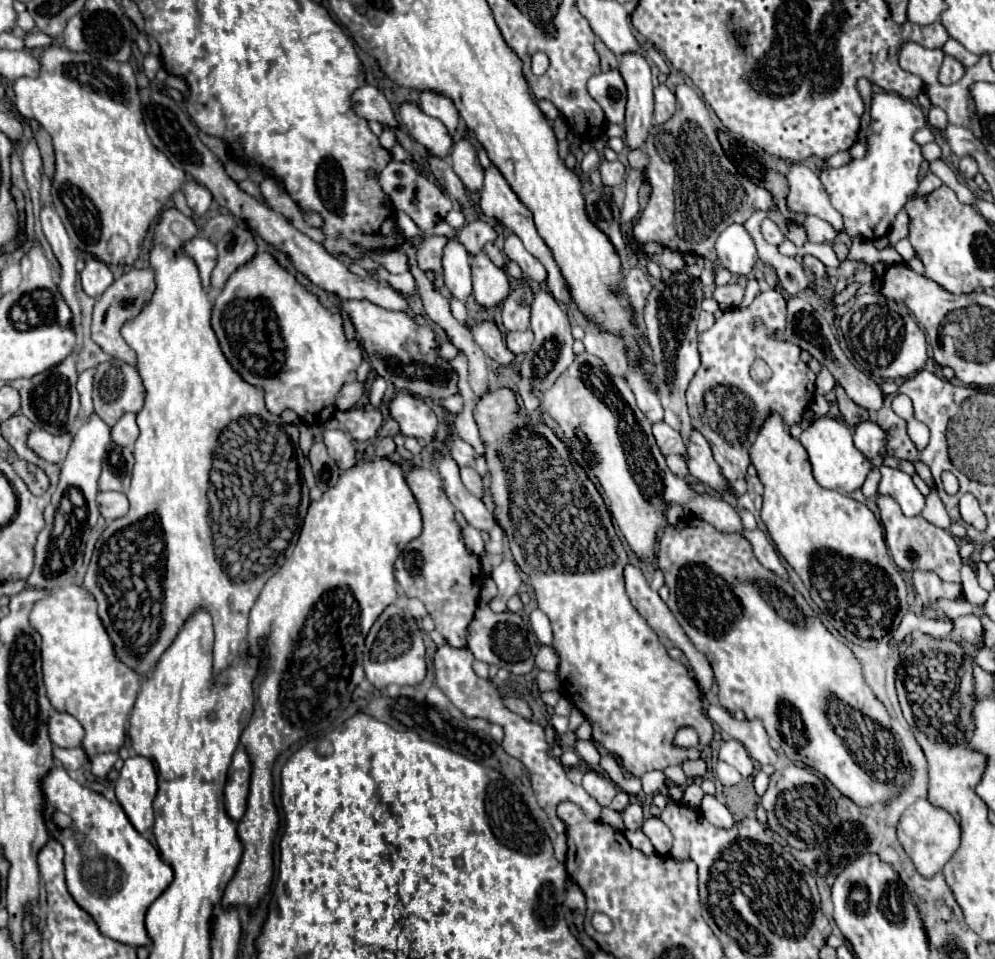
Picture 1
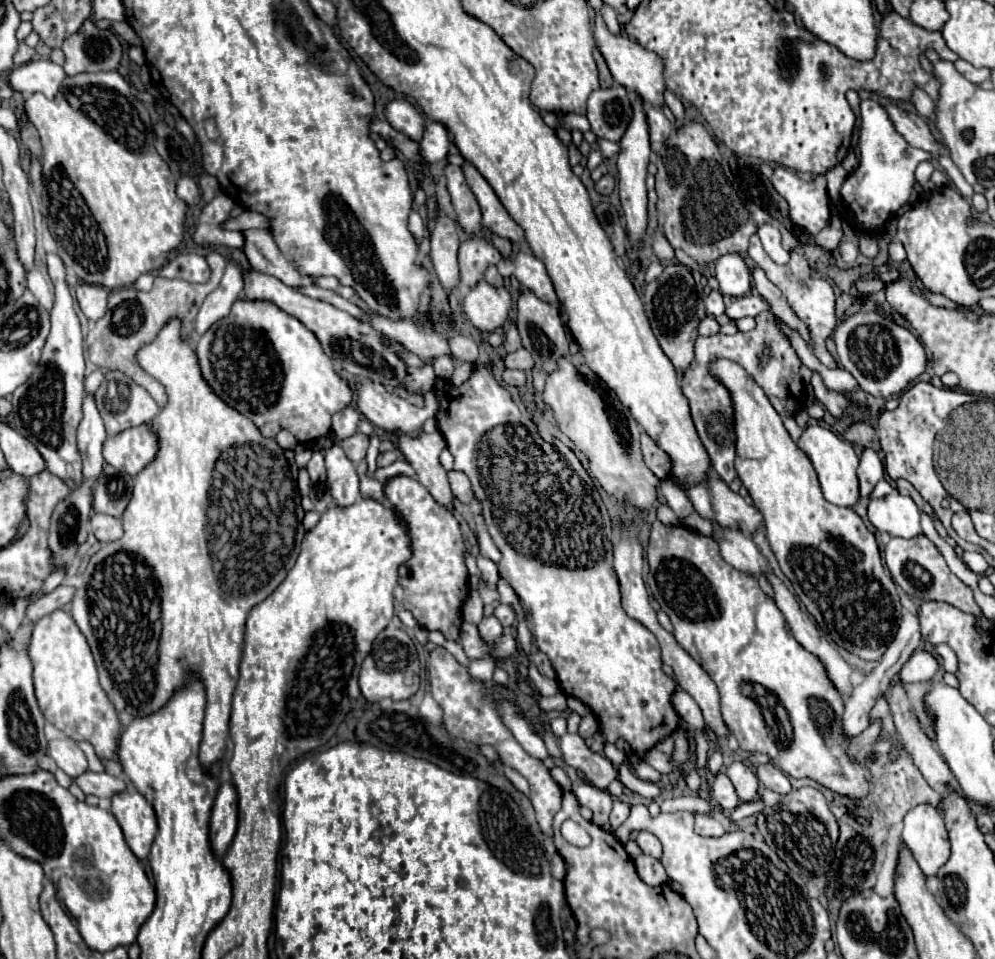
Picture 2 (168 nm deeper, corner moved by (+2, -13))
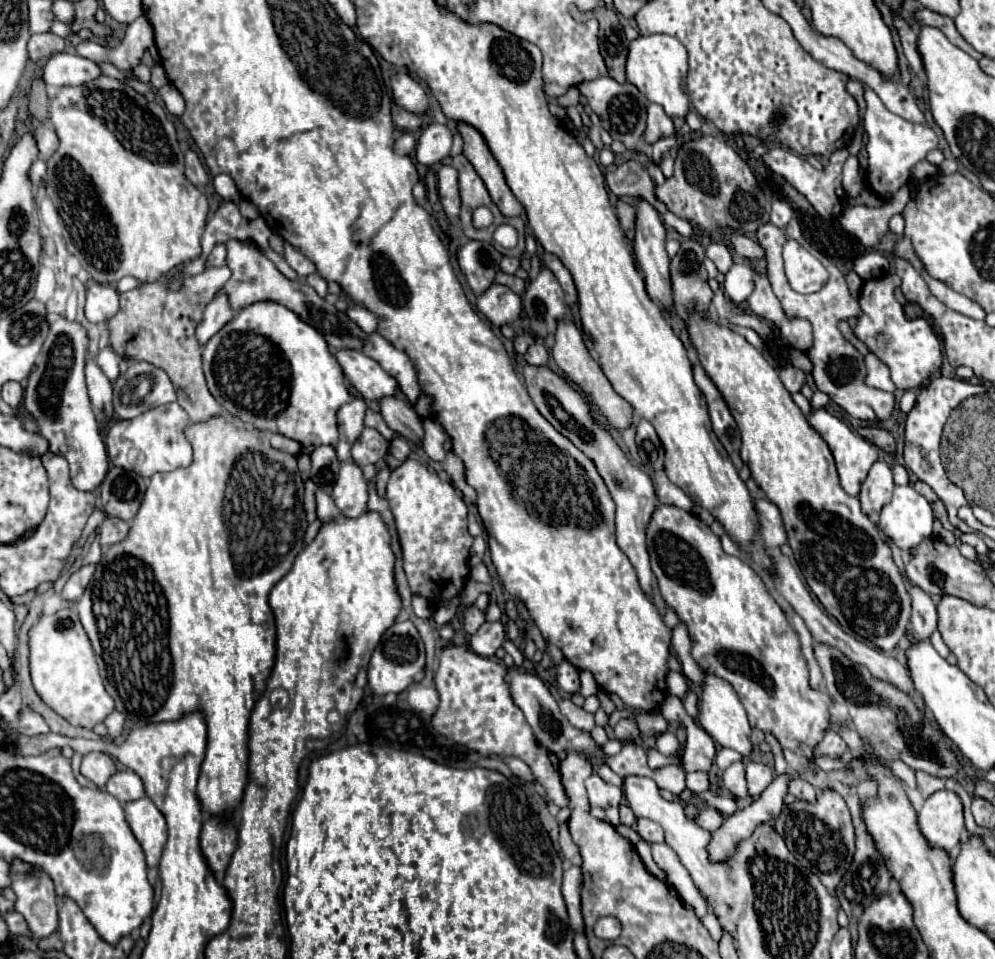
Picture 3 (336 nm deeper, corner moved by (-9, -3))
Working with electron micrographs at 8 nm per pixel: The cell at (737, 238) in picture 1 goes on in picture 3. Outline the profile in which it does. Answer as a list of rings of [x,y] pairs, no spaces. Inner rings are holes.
[[[735,263],[725,275],[725,293],[733,303],[743,303],[753,293],[755,271],[745,263]]]

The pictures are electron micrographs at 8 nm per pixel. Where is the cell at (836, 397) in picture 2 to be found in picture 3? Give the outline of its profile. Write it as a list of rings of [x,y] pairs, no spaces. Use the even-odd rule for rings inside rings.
[[[793,217],[787,227],[779,229],[775,227],[773,223],[765,223],[757,229],[757,241],[761,243],[761,247],[765,249],[765,261],[767,261],[767,275],[769,275],[769,281],[773,285],[773,291],[777,295],[777,299],[781,301],[783,305],[783,311],[785,315],[789,315],[791,319],[793,317],[799,317],[799,319],[807,319],[813,327],[813,347],[809,347],[805,353],[807,357],[811,359],[813,363],[813,379],[815,379],[815,385],[819,391],[827,393],[841,409],[845,409],[851,417],[855,419],[863,419],[863,421],[883,421],[883,419],[889,419],[891,413],[893,413],[893,407],[895,407],[895,397],[893,393],[885,393],[885,391],[879,391],[879,389],[873,389],[865,383],[865,377],[867,377],[867,367],[865,367],[865,357],[841,335],[837,323],[841,319],[851,319],[851,317],[859,317],[861,315],[861,307],[859,303],[851,297],[849,289],[847,289],[847,283],[845,283],[845,275],[825,257],[821,255],[819,251],[813,251],[813,247],[805,241],[803,233],[801,233],[801,227],[799,227],[799,219]],[[789,239],[795,239],[799,241],[807,251],[811,251],[823,265],[825,269],[829,271],[829,285],[825,285],[819,293],[813,293],[813,295],[801,295],[797,291],[791,289],[787,277],[785,277],[785,271],[783,271],[783,257],[781,257],[781,251],[783,251],[783,245],[785,241]]]

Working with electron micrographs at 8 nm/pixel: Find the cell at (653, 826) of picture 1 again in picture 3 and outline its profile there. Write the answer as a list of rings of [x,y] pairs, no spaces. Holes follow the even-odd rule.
[[[637,819],[635,831],[647,843],[663,843],[663,831],[661,831],[661,827],[655,821],[651,821],[651,819]]]

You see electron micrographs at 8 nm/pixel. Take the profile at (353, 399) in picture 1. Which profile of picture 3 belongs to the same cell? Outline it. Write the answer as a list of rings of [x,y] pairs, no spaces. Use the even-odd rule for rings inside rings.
[[[351,399],[337,411],[337,425],[339,425],[339,445],[337,445],[337,459],[345,461],[351,457],[351,445],[359,439],[363,431],[363,417],[365,417],[365,401]]]

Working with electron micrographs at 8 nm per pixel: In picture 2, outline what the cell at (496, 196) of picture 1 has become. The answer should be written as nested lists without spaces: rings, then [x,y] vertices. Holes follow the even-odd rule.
[[[466,163],[464,167],[464,175],[466,181],[470,185],[470,189],[474,191],[480,207],[482,207],[482,223],[490,233],[496,233],[498,237],[510,239],[516,245],[526,245],[526,237],[522,227],[508,215],[508,211],[504,209],[504,205],[500,203],[498,195],[494,193],[494,189],[488,185],[488,181],[478,173],[478,169],[470,163]]]

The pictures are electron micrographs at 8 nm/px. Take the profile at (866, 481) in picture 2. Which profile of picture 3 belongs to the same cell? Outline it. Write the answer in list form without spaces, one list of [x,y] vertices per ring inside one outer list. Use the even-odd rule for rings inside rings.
[[[877,461],[861,485],[861,495],[859,495],[861,511],[867,517],[877,517],[879,511],[889,503],[893,487],[895,483],[893,483],[891,467],[883,461]]]

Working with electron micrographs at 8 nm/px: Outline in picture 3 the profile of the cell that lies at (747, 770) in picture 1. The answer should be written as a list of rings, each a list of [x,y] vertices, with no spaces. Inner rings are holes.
[[[755,761],[745,763],[745,771],[747,771],[749,795],[757,799],[757,795],[761,795],[761,791],[765,791],[765,787],[773,781],[773,771],[767,765],[755,763]]]

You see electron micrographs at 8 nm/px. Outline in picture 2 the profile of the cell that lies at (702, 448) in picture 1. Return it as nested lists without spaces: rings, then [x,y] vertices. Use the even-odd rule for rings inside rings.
[[[708,473],[706,487],[712,497],[712,509],[718,525],[738,527],[748,535],[760,527],[762,513],[756,507],[748,505],[740,495],[730,491],[730,487],[716,473]]]

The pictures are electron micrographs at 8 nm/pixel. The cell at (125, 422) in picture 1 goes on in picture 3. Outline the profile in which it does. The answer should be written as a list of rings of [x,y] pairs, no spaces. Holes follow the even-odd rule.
[[[167,403],[165,407],[155,407],[153,411],[145,411],[145,415],[139,415],[137,419],[117,419],[105,431],[107,455],[109,455],[113,465],[125,467],[125,471],[137,471],[137,475],[141,475],[145,479],[155,475],[155,473],[173,471],[177,467],[189,467],[189,463],[191,463],[191,443],[185,437],[187,425],[189,425],[189,415],[185,415],[185,409],[181,409],[179,403]]]

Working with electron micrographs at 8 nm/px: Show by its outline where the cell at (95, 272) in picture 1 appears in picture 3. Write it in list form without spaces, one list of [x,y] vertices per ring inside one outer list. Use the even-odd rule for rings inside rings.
[[[91,283],[87,289],[85,317],[91,323],[105,323],[119,311],[119,293],[111,285]]]

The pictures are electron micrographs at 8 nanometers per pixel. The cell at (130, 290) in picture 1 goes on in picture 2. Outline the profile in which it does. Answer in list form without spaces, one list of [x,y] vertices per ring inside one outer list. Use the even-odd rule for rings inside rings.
[[[212,249],[210,251],[212,277],[204,285],[194,285],[194,283],[184,283],[184,281],[178,281],[178,279],[156,277],[154,287],[150,291],[138,291],[138,289],[132,289],[132,287],[122,287],[122,289],[112,291],[108,295],[106,315],[90,325],[90,331],[88,331],[88,337],[86,337],[90,361],[98,367],[106,367],[110,371],[126,373],[134,383],[142,385],[154,397],[154,401],[158,405],[164,405],[166,403],[164,387],[156,379],[152,379],[146,371],[142,371],[142,367],[134,359],[134,353],[144,343],[150,343],[170,317],[180,317],[182,319],[182,333],[190,335],[192,329],[194,329],[194,317],[196,317],[204,297],[212,289],[216,289],[222,273],[224,273],[224,267],[226,267],[226,257],[222,253],[218,253],[216,249]]]

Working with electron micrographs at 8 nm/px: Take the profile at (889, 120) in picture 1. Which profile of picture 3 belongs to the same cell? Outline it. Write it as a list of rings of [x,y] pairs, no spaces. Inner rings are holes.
[[[865,89],[865,103],[867,111],[863,117],[863,125],[867,131],[867,155],[869,155],[869,169],[867,181],[869,189],[881,197],[893,195],[901,185],[907,183],[911,175],[911,167],[925,159],[931,149],[937,149],[937,135],[927,123],[911,123],[895,113],[891,113],[873,89]]]

